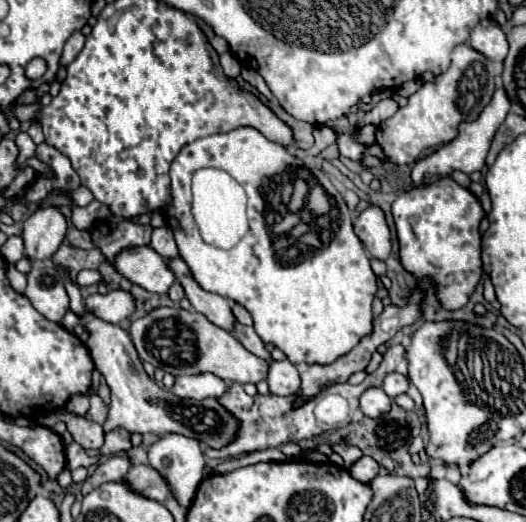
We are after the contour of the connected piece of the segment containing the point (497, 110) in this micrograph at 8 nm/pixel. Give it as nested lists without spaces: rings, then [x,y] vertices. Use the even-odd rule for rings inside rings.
[[[496,87],[492,101],[484,107],[482,115],[478,115],[478,119],[474,123],[460,123],[458,125],[458,137],[454,137],[450,143],[442,145],[440,149],[436,149],[434,153],[430,153],[428,157],[416,161],[416,165],[412,167],[412,181],[414,185],[418,185],[426,173],[430,175],[450,175],[452,171],[464,171],[464,173],[472,173],[472,171],[480,171],[484,167],[486,161],[486,153],[490,149],[492,137],[496,133],[496,129],[500,127],[500,123],[506,119],[510,111],[510,101],[506,99],[506,91],[502,91],[502,87]]]

